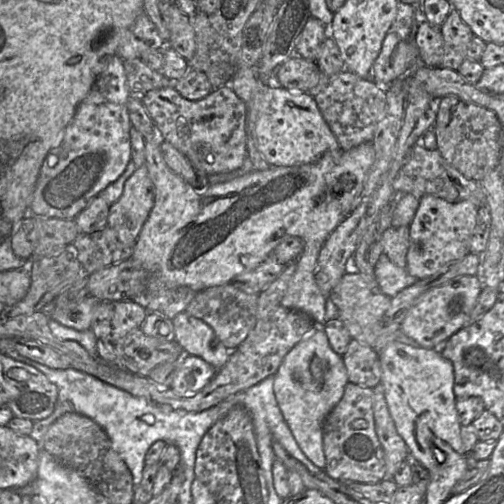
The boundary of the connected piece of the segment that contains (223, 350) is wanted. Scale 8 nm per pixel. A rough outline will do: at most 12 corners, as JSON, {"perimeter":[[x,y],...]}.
{"perimeter":[[185,311],[173,319],[187,354],[221,369],[228,349],[204,321]]}

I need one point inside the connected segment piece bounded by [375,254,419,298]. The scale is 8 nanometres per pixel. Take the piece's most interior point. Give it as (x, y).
(390, 279)

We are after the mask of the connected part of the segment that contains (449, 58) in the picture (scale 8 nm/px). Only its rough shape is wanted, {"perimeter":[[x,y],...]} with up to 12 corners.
{"perimeter":[[452,9],[441,27],[442,68],[458,71],[474,37]]}

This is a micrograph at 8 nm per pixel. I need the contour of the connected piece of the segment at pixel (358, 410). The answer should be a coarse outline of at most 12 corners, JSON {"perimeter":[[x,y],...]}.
{"perimeter":[[349,382],[323,424],[324,473],[386,477],[373,388]]}

